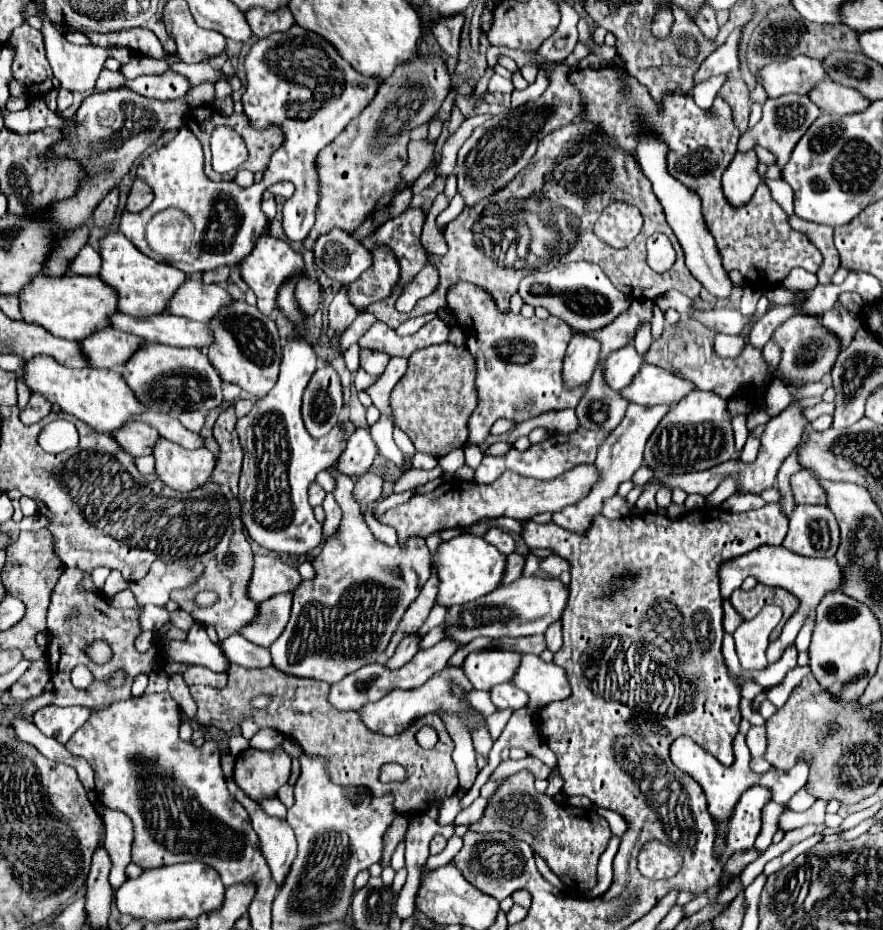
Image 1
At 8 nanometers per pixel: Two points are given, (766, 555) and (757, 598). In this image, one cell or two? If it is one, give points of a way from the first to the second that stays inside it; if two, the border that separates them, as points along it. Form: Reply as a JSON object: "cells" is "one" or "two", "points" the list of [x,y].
{"cells":"two","points":[[758,583],[765,586],[784,588],[792,592],[800,602],[799,609],[783,626],[780,638],[770,641]]}

